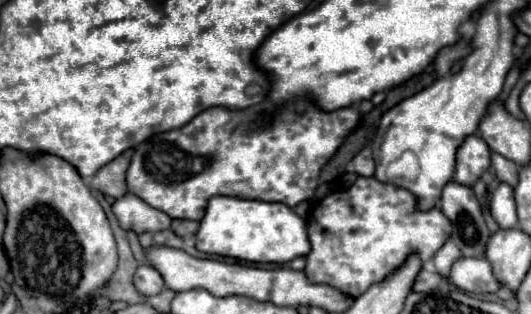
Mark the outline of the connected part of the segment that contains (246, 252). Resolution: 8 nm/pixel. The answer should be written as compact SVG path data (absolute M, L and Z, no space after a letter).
M213 196L197 230L197 250L247 262L287 264L293 258L305 256L311 250L311 244L307 240L305 220L285 204L243 200L235 196Z

